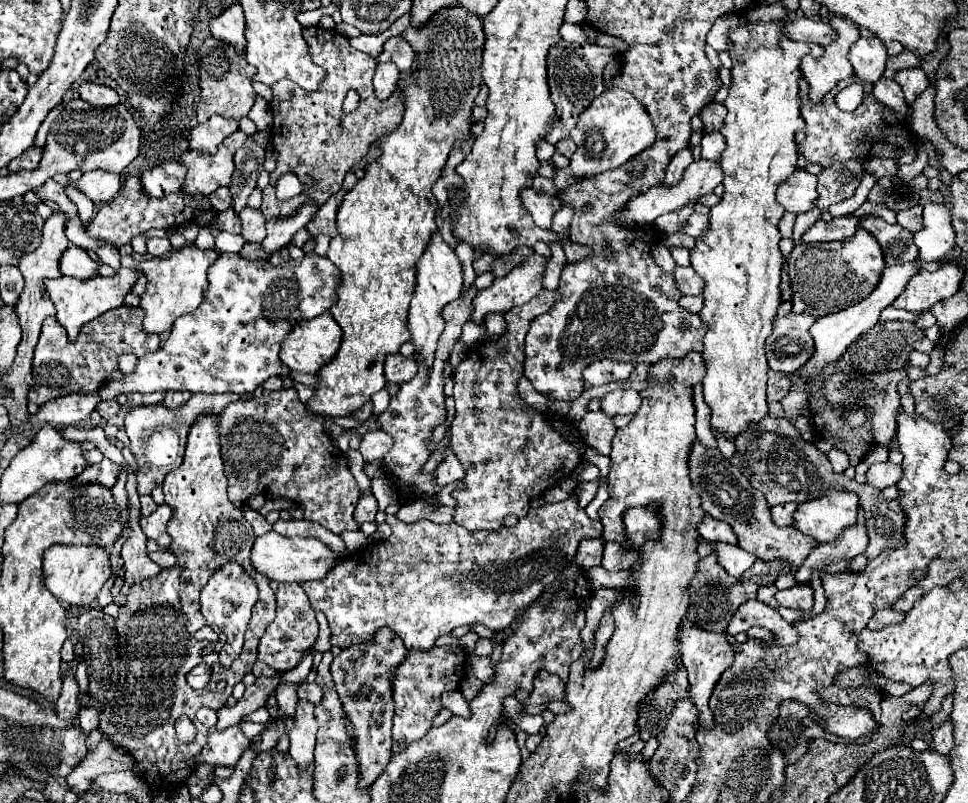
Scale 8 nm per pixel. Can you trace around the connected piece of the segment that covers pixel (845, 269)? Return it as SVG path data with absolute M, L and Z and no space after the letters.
M862 228L854 238L826 244L796 244L788 258L788 276L792 284L792 312L808 312L816 318L858 304L878 284L880 272L886 266L880 244Z

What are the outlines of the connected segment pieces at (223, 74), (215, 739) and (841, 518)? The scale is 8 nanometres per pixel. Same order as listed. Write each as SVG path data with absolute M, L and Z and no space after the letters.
M210 38L204 40L200 52L198 52L198 86L200 86L200 100L196 102L196 116L198 122L210 120L210 116L220 114L224 118L236 118L242 120L248 116L256 92L252 88L252 76L254 66L250 66L242 56L238 56L228 44Z
M232 726L224 732L210 730L208 742L195 758L196 763L204 762L210 766L236 766L242 752L250 746L250 740L242 734L238 726Z
M830 492L822 498L798 504L792 528L814 538L818 544L836 542L846 528L856 524L856 516L858 516L856 494Z

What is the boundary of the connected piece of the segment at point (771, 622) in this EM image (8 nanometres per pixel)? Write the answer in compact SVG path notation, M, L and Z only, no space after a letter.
M748 600L744 602L732 620L726 626L726 632L730 636L736 636L738 632L748 632L752 626L762 626L770 630L776 636L778 644L794 644L796 642L796 630L792 624L788 624L776 608L760 602L760 600Z

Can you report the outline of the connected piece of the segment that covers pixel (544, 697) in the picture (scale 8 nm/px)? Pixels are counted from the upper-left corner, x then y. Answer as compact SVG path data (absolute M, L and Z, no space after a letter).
M542 670L542 672L536 676L536 680L534 680L534 690L532 690L530 698L528 698L526 704L522 704L522 706L524 706L524 710L526 710L528 714L542 714L548 702L561 700L563 698L563 691L564 682L560 680L558 676Z

